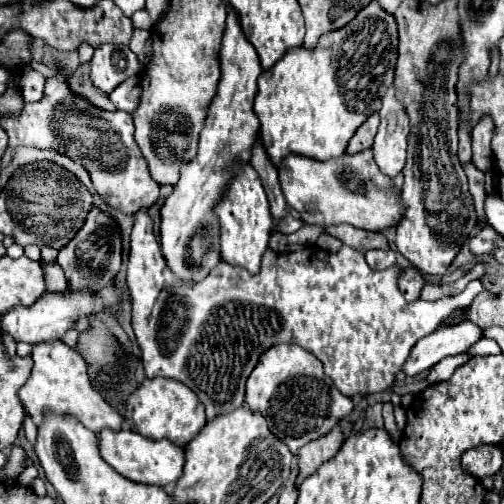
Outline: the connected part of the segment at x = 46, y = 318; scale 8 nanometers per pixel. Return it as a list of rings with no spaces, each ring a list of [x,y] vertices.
[[[109,284],[103,290],[99,290],[97,294],[91,294],[91,292],[73,292],[73,290],[67,290],[65,294],[47,292],[43,298],[39,298],[29,308],[17,306],[17,308],[9,310],[7,314],[3,314],[3,318],[1,318],[1,330],[9,332],[17,342],[27,342],[31,346],[33,344],[41,344],[41,342],[49,342],[49,340],[59,340],[69,328],[73,328],[75,318],[87,316],[87,314],[97,312],[97,310],[101,310],[105,306],[113,308],[119,302],[119,298],[121,298],[121,294],[119,294],[119,290],[113,284]]]

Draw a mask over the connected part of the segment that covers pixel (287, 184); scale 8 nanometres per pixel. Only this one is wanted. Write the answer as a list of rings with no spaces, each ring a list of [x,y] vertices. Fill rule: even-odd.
[[[371,150],[357,152],[353,156],[343,154],[341,158],[327,162],[317,162],[303,156],[287,156],[279,166],[279,182],[287,204],[301,214],[305,224],[351,224],[361,230],[381,232],[385,228],[395,228],[405,212],[399,188],[395,188],[389,176],[379,172]]]

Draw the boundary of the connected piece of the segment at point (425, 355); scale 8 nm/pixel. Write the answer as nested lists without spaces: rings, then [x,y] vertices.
[[[473,322],[437,328],[433,334],[421,338],[413,346],[409,360],[405,360],[403,372],[405,376],[423,374],[443,358],[467,352],[477,340],[481,340],[481,328],[475,326]]]

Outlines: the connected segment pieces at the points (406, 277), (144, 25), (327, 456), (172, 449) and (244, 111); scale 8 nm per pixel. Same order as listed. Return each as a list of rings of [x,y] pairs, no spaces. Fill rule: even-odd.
[[[415,268],[403,270],[401,276],[399,276],[399,288],[401,288],[405,300],[417,300],[419,294],[421,294],[423,284],[425,284],[425,282],[423,282],[421,274],[419,274]]]
[[[147,10],[135,12],[135,14],[131,16],[131,20],[133,20],[133,26],[135,26],[135,28],[141,28],[141,30],[151,30],[151,28],[153,28],[153,22],[151,22]]]
[[[335,426],[327,436],[319,438],[319,440],[313,440],[309,444],[305,444],[301,450],[299,450],[299,462],[297,462],[297,480],[295,480],[295,488],[299,488],[299,484],[311,476],[311,472],[317,472],[317,468],[331,460],[339,448],[341,448],[341,442],[343,442],[343,434],[339,430],[339,426]]]
[[[105,428],[99,434],[99,452],[103,456],[103,460],[115,468],[121,476],[133,480],[133,482],[141,482],[141,484],[155,484],[155,486],[167,486],[167,484],[175,484],[175,480],[179,480],[181,472],[183,472],[183,464],[185,464],[185,452],[183,448],[171,444],[169,440],[149,440],[133,430],[109,430]]]
[[[233,10],[227,14],[227,28],[223,34],[221,46],[221,80],[217,94],[209,106],[205,126],[199,136],[197,156],[181,168],[181,178],[173,186],[173,192],[165,198],[161,208],[161,252],[175,276],[189,282],[201,282],[221,260],[219,250],[219,224],[217,214],[213,212],[213,204],[225,194],[225,184],[229,184],[229,164],[241,156],[241,160],[249,162],[253,144],[257,140],[257,116],[253,112],[253,96],[257,94],[257,78],[263,72],[259,64],[259,56],[243,36],[239,28],[239,18]],[[201,232],[211,242],[205,250],[205,258],[201,262],[191,260],[191,242],[195,234]]]

